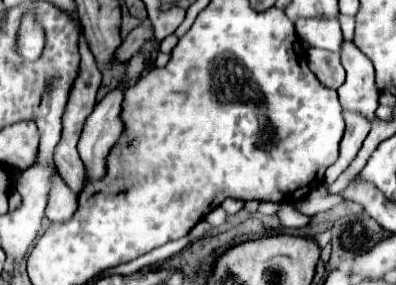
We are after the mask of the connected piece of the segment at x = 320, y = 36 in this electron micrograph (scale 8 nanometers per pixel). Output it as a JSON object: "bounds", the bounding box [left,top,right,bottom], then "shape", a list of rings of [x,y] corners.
{"bounds":[295,19,343,53],"shape":[[[299,19],[295,23],[295,31],[299,39],[309,47],[341,53],[343,37],[341,37],[339,23],[317,23],[315,19]]]}

